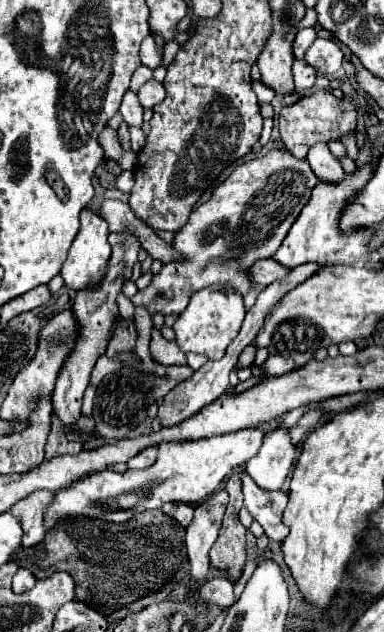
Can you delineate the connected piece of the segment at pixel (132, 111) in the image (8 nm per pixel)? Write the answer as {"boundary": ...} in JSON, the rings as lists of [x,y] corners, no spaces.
{"boundary":[[[128,91],[124,95],[124,101],[120,105],[120,113],[128,125],[142,127],[142,105],[138,103],[138,95],[134,91]]]}

